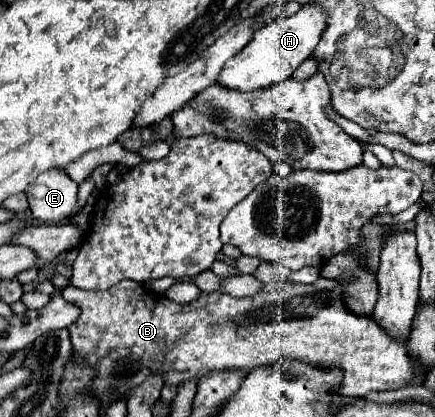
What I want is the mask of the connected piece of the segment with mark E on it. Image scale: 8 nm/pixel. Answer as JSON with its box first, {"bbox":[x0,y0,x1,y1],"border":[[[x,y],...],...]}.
{"bbox":[25,167,77,221],"border":[[[59,167],[41,173],[25,190],[35,219],[61,221],[77,209],[77,183]]]}

